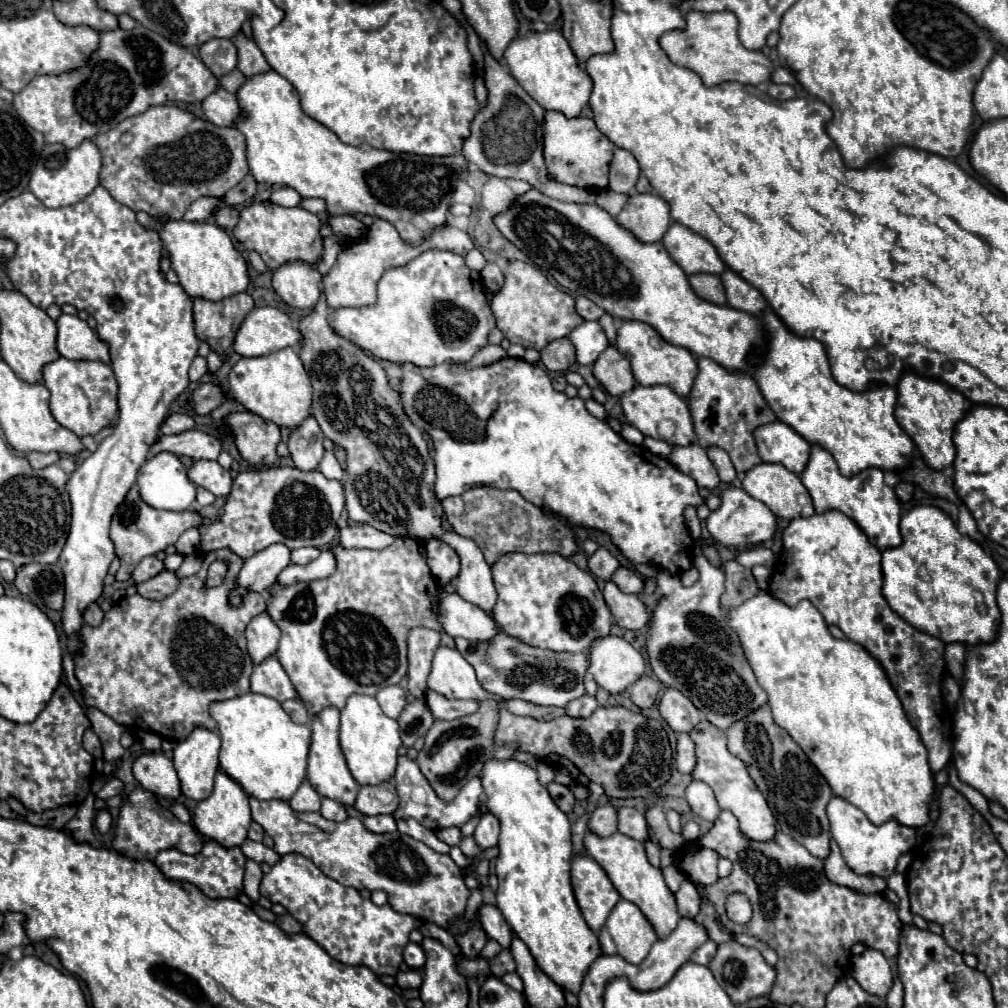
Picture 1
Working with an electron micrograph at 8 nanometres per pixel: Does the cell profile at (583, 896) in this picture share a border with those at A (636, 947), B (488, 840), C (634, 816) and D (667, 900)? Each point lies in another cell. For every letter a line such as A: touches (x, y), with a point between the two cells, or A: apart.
A: touches (608, 914)
B: apart
C: apart
D: touches (605, 873)

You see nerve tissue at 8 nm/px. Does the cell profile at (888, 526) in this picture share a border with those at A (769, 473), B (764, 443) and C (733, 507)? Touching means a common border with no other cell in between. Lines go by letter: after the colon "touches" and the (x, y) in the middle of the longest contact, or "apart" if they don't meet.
A: touches (807, 492)
B: touches (807, 459)
C: apart

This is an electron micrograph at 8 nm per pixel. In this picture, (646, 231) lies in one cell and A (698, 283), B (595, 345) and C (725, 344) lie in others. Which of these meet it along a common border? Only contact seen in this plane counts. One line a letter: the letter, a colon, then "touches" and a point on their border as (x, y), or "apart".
A: apart
B: apart
C: touches (634, 233)

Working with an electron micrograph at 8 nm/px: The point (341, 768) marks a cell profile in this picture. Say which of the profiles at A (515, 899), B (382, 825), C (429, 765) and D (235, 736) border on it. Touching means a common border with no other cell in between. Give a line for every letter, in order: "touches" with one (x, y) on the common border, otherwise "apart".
A: apart
B: apart
C: apart
D: touches (308, 749)

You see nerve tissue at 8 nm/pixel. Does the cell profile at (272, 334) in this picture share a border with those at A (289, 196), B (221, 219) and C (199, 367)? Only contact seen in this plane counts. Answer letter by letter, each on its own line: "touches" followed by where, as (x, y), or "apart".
A: apart
B: apart
C: apart

